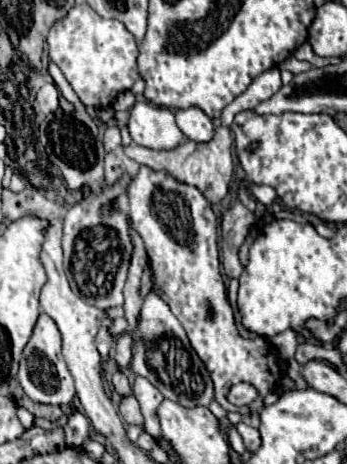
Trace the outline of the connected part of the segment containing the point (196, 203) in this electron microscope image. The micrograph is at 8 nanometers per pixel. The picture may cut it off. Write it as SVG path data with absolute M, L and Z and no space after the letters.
M140 166L140 172L132 178L130 186L128 186L128 198L130 198L130 220L132 220L132 228L140 234L146 254L148 254L148 264L152 270L152 292L156 292L170 308L172 314L180 320L180 324L184 326L192 348L196 350L196 354L200 356L200 360L206 364L206 368L210 370L210 376L214 380L214 396L220 402L222 408L235 411L232 404L228 402L228 390L234 384L248 382L258 390L258 397L248 406L249 413L258 413L263 407L263 398L272 392L278 386L280 380L280 368L276 364L274 354L270 352L270 346L266 344L263 337L256 337L253 340L244 339L240 336L238 328L236 328L236 320L234 320L234 310L228 302L226 296L226 288L224 288L224 280L220 276L220 262L218 262L218 218L212 212L208 200L202 196L202 192L194 186L182 184L178 180L174 180L170 174L166 172L154 172L146 166Z

